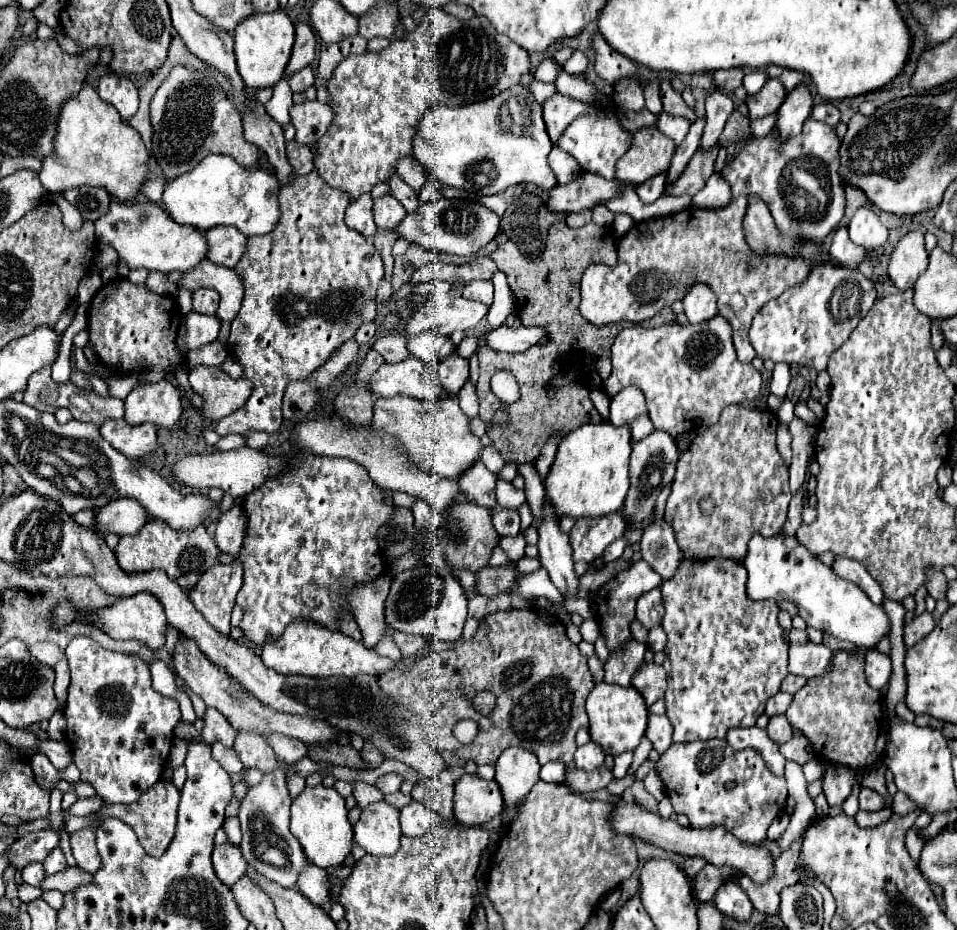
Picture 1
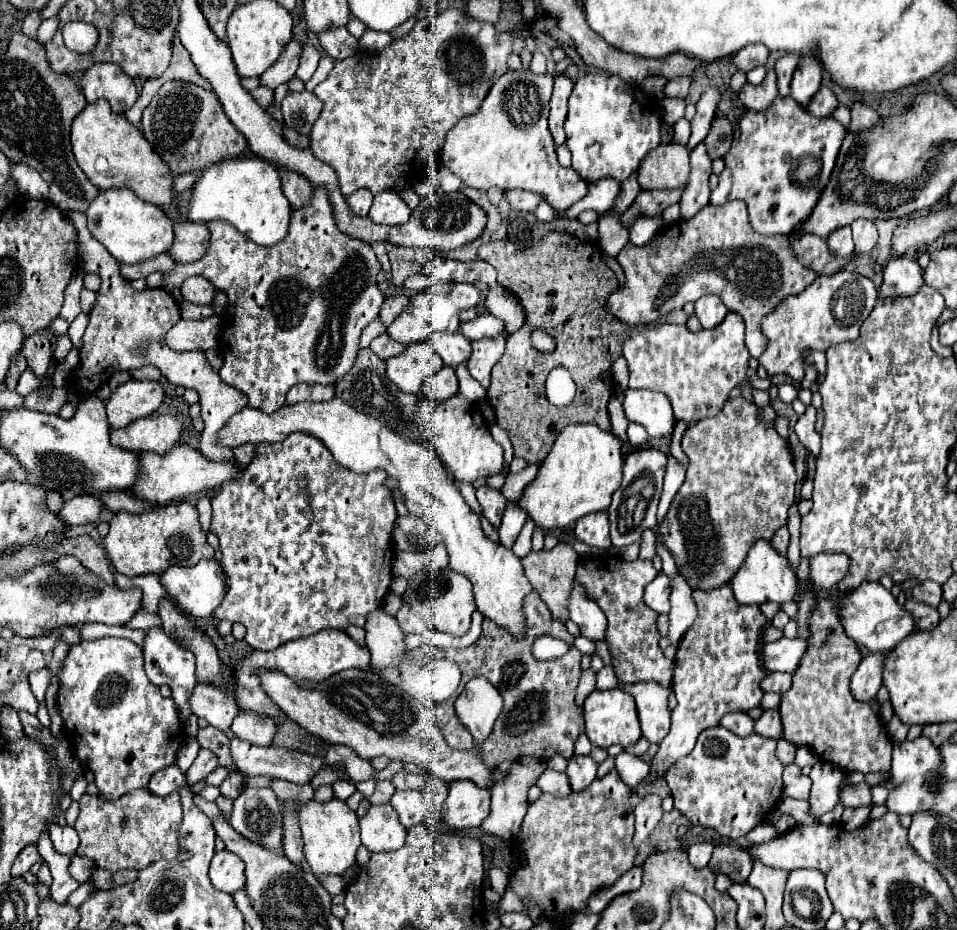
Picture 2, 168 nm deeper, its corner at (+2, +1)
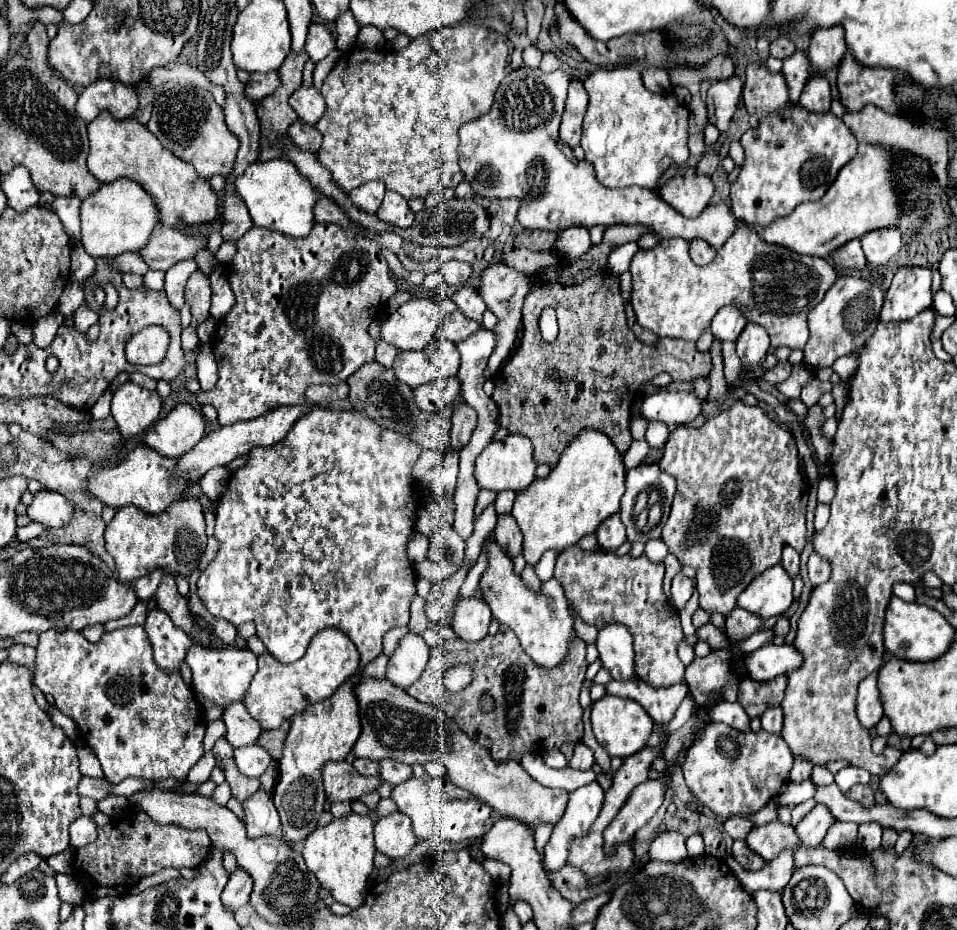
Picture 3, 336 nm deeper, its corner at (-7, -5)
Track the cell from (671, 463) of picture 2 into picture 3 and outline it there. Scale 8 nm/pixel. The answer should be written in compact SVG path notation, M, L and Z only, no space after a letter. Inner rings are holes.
M688 391L680 393L654 393L648 395L642 403L642 415L648 421L660 421L668 425L670 431L674 431L680 425L688 425L700 415L702 403L694 399Z

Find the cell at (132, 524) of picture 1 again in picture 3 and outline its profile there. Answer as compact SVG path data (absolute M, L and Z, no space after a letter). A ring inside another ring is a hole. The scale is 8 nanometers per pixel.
M36 493L28 505L28 517L46 527L66 527L74 517L74 505L60 493Z

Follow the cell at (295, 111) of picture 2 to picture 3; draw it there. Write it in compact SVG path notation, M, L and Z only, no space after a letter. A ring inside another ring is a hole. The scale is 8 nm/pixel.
M300 87L298 91L292 93L290 97L290 107L296 111L296 115L308 123L308 125L316 125L318 119L322 117L322 113L326 111L326 101L320 95L320 91L316 91L314 87Z

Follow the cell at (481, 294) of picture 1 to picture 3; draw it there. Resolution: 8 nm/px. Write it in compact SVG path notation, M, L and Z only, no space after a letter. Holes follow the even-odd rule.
M460 287L454 295L452 295L452 301L458 305L458 309L474 319L474 321L482 321L482 313L486 311L486 303L482 301L480 293L472 287Z

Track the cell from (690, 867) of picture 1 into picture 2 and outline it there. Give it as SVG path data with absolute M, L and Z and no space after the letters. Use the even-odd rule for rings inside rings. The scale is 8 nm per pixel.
M707 841L691 845L691 847L687 849L689 861L691 861L693 865L697 865L697 867L707 867L707 863L709 863L709 859L711 859L711 853L713 853L713 847L715 847L715 845L713 845L713 843L707 843Z

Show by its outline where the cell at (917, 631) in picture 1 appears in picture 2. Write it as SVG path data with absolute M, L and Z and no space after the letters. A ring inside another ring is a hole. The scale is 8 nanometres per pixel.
M913 597L907 599L905 607L913 613L913 617L917 619L917 629L923 631L923 629L933 629L937 627L937 623L941 621L939 617L939 611L927 603L921 603L921 601L915 601Z

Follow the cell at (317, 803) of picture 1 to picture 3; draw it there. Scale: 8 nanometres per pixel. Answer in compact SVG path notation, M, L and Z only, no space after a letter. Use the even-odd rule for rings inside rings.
M348 813L342 819L332 819L328 825L314 829L302 847L302 857L308 865L308 869L318 877L322 887L332 891L332 897L338 903L344 903L352 909L360 907L364 903L366 879L372 873L374 865L374 835L372 835L374 821L370 815L358 815Z

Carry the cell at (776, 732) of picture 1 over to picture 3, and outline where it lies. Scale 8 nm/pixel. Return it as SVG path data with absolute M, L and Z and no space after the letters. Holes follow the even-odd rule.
M772 707L770 711L766 711L762 715L762 729L768 731L768 733L774 733L778 735L784 727L784 713L782 713L782 707Z

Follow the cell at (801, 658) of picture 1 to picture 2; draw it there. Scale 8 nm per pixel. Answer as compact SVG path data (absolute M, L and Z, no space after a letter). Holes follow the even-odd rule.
M779 639L761 645L761 659L767 671L787 671L793 673L799 667L801 655L805 653L807 641L803 639Z

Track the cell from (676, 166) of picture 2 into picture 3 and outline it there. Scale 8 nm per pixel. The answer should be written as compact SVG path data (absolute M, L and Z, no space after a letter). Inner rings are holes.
M686 165L678 175L668 179L660 189L660 197L684 217L698 217L708 205L714 185L710 177L698 175L694 167Z

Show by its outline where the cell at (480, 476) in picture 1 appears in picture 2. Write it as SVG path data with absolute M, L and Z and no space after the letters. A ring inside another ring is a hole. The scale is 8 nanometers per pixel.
M479 487L477 489L477 501L483 509L483 515L491 521L491 525L495 529L499 529L501 525L501 517L503 517L503 511L505 511L505 497L501 497L499 491L495 489L489 489L489 487Z

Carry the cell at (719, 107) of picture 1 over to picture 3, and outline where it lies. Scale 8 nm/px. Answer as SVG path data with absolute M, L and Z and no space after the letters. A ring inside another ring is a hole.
M692 239L690 241L690 257L696 265L708 265L714 259L716 251L712 245L708 245L704 239Z

